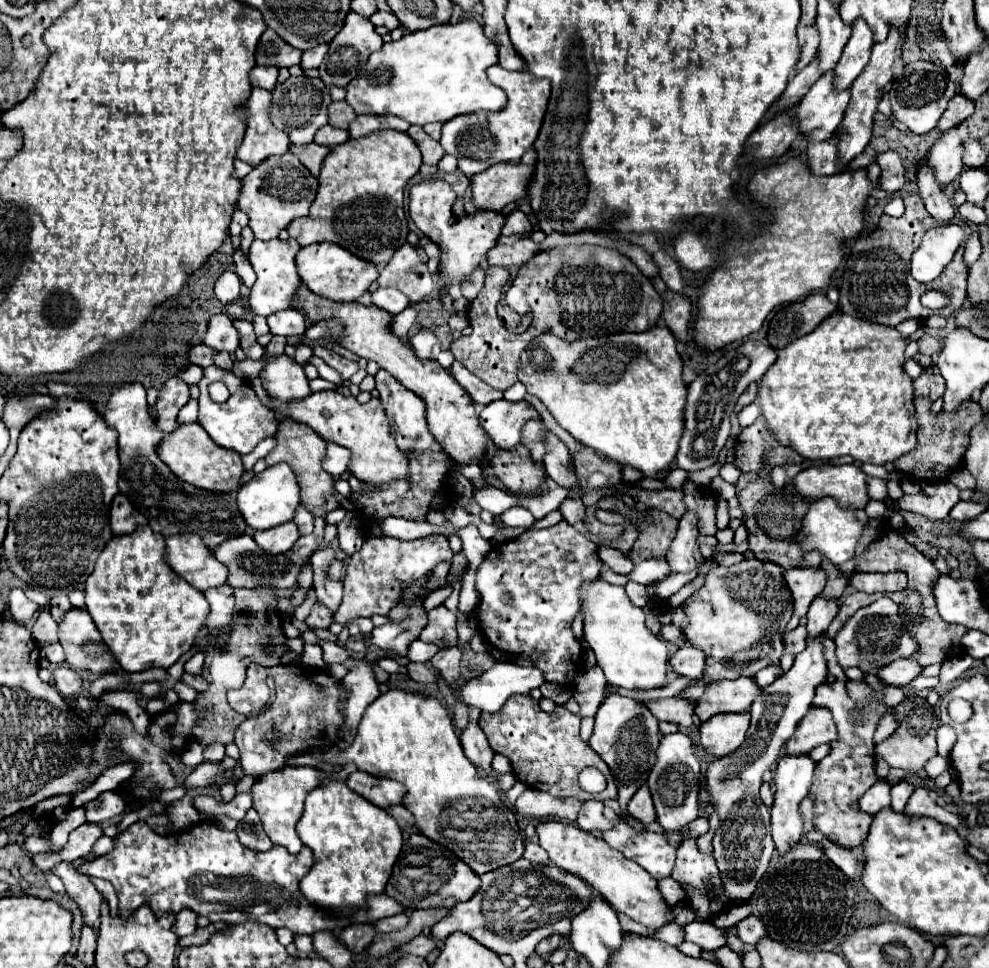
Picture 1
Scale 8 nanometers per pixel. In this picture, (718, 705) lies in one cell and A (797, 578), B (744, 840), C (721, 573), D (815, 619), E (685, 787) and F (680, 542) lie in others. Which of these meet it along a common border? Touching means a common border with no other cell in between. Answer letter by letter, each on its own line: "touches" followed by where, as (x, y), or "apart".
A: apart
B: touches (754, 700)
C: touches (731, 679)
D: apart
E: apart
F: apart

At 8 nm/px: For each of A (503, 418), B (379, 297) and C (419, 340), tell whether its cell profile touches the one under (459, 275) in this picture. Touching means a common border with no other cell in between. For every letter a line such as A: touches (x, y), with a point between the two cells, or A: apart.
A: apart
B: apart
C: apart

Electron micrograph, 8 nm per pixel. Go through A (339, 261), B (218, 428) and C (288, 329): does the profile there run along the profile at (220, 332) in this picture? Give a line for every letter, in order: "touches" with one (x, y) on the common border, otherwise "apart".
A: apart
B: apart
C: apart

